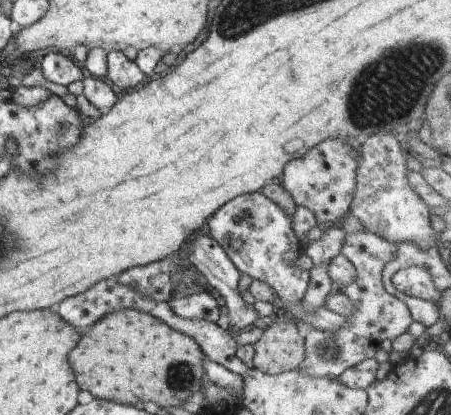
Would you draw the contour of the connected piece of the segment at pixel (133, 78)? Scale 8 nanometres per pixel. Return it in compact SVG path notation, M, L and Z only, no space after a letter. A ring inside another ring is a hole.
M111 52L107 55L105 65L107 78L121 89L134 90L145 81L143 71L122 52Z

